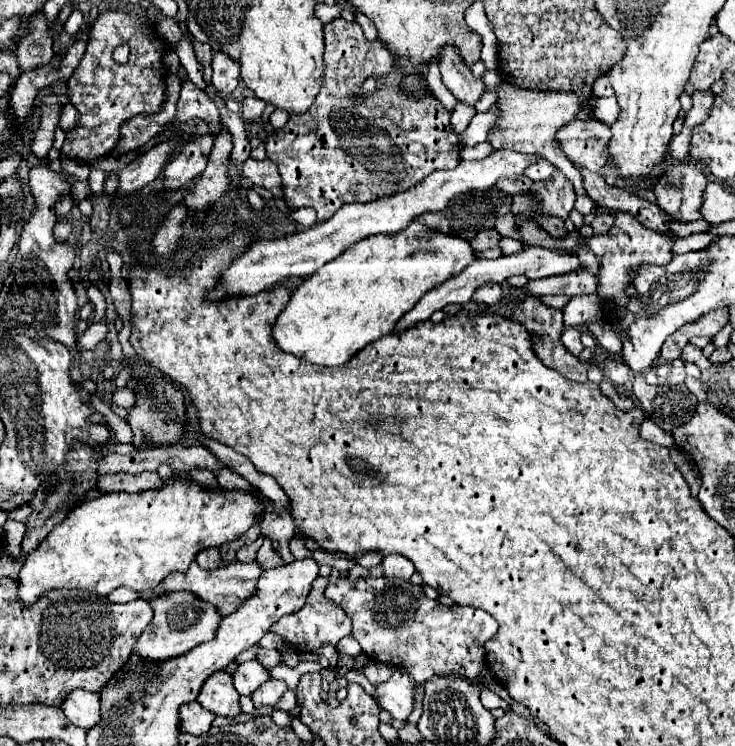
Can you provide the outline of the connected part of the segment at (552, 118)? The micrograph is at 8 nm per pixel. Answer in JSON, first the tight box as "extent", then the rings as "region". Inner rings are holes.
{"extent":[488,83,598,195],"region":[[[500,83],[496,87],[498,93],[498,109],[500,117],[496,119],[494,129],[488,133],[488,141],[492,143],[494,149],[514,149],[520,153],[538,153],[546,161],[550,161],[558,171],[562,171],[566,177],[570,177],[574,191],[580,195],[584,193],[582,177],[580,171],[572,165],[568,157],[564,157],[564,151],[560,151],[560,143],[556,143],[556,131],[564,127],[564,123],[570,123],[572,119],[578,117],[582,107],[588,107],[592,113],[596,109],[598,97],[592,95],[590,99],[582,101],[576,93],[572,91],[532,91],[532,89],[522,89],[510,83]]]}

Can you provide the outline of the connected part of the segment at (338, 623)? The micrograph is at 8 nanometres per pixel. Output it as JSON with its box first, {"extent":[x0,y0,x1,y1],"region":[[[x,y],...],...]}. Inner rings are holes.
{"extent":[270,577,352,653],"region":[[[318,577],[312,583],[312,591],[310,591],[304,607],[292,615],[284,615],[284,619],[280,619],[276,625],[272,625],[270,631],[282,635],[284,641],[292,643],[298,651],[304,651],[304,653],[316,651],[322,643],[336,645],[342,637],[350,635],[352,621],[348,619],[348,615],[344,615],[344,611],[340,611],[340,607],[336,607],[336,603],[328,601],[328,597],[324,595],[326,585],[328,585],[328,577]]]}

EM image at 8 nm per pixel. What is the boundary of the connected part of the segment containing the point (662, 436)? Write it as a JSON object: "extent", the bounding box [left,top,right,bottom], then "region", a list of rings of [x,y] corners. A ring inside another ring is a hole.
{"extent":[640,417,674,447],"region":[[[648,417],[644,419],[642,427],[640,427],[640,437],[646,439],[646,441],[654,441],[658,445],[666,445],[666,447],[674,447],[674,441],[672,441],[672,435],[662,431],[658,425],[654,425]]]}

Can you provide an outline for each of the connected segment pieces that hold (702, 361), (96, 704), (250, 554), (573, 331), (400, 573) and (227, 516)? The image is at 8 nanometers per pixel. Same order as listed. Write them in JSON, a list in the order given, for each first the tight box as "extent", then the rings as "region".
[{"extent":[682,345,710,369],"region":[[[686,345],[684,347],[684,351],[682,351],[682,359],[684,361],[692,361],[692,363],[696,363],[700,369],[706,369],[706,367],[710,367],[710,361],[702,355],[702,349],[698,349],[698,347],[694,347],[694,345]]]},{"extent":[60,689,100,729],"region":[[[84,689],[70,691],[60,707],[64,715],[82,729],[90,729],[100,721],[100,693]]]},{"extent":[236,537,262,563],"region":[[[258,537],[258,539],[256,539],[254,543],[250,543],[250,545],[240,547],[238,553],[236,553],[236,559],[238,559],[240,563],[254,561],[254,559],[256,559],[256,553],[258,553],[258,549],[260,549],[260,545],[262,545],[262,537]]]},{"extent":[560,327,584,357],"region":[[[566,327],[564,333],[562,333],[562,339],[560,339],[562,345],[564,345],[572,355],[576,355],[576,357],[578,357],[580,351],[584,349],[584,347],[582,347],[582,341],[580,341],[580,335],[582,335],[582,333],[580,333],[576,327]]]},{"extent":[382,555,414,579],"region":[[[388,555],[382,561],[384,567],[384,575],[388,579],[410,579],[414,573],[412,561],[404,559],[404,555]]]},{"extent":[18,479,260,607],"region":[[[170,479],[162,489],[86,499],[24,557],[18,597],[24,607],[30,607],[40,595],[56,589],[86,589],[104,597],[118,587],[150,591],[170,573],[186,571],[198,551],[238,539],[260,511],[260,501],[250,493],[208,491],[186,479]]]}]

